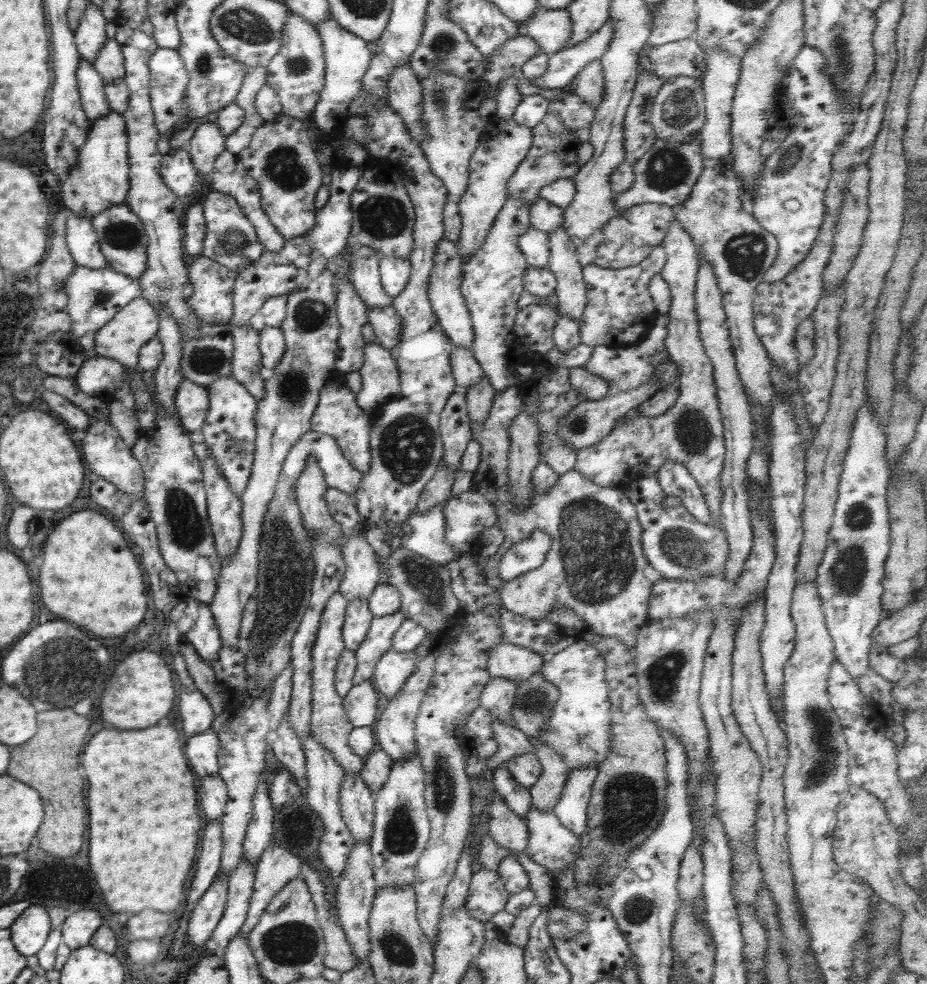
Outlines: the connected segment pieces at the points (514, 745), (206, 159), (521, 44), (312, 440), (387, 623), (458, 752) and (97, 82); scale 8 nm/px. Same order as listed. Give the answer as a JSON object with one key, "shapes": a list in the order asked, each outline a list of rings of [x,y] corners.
{"shapes":[[[[493,718],[492,727],[495,734],[498,751],[489,759],[487,766],[493,770],[496,766],[506,764],[517,755],[535,754],[534,746],[528,742],[528,737],[513,725],[506,725]]],[[[205,122],[198,125],[191,140],[188,154],[197,168],[201,184],[195,194],[186,197],[186,206],[199,202],[203,194],[209,191],[210,174],[214,168],[216,157],[225,151],[226,137],[215,122]]],[[[518,36],[507,40],[490,58],[484,58],[483,79],[490,86],[496,86],[502,79],[514,77],[516,87],[524,95],[538,94],[552,102],[560,99],[565,89],[540,88],[524,78],[522,66],[529,58],[541,53],[537,42],[527,36]]],[[[314,430],[306,432],[289,450],[279,479],[288,481],[294,485],[298,481],[298,478],[300,478],[301,470],[305,467],[310,455],[316,456],[317,464],[323,470],[324,480],[328,487],[341,490],[354,498],[356,490],[358,490],[360,483],[362,483],[363,474],[348,462],[348,459],[338,446],[336,439],[326,433],[320,433]]],[[[398,610],[386,616],[374,617],[367,635],[355,650],[357,665],[353,677],[353,686],[368,681],[386,652],[393,648],[392,637],[400,628],[405,616]]],[[[483,606],[482,609],[479,611],[474,611],[473,613],[468,613],[466,616],[458,616],[458,622],[459,622],[459,628],[458,632],[456,633],[456,636],[446,644],[439,646],[439,653],[437,654],[437,657],[435,658],[435,673],[434,678],[432,678],[432,684],[430,685],[430,688],[428,688],[428,694],[426,694],[426,698],[424,698],[424,702],[422,702],[422,706],[420,706],[420,714],[418,714],[418,718],[416,718],[416,726],[415,726],[415,750],[418,752],[418,755],[420,755],[420,761],[424,776],[425,776],[425,791],[424,791],[424,798],[425,798],[425,805],[426,810],[428,811],[428,817],[430,818],[430,832],[429,832],[429,841],[427,842],[426,848],[422,851],[422,854],[420,855],[420,858],[418,859],[416,870],[415,870],[415,879],[414,882],[411,883],[413,886],[413,889],[416,893],[417,898],[417,919],[420,923],[420,926],[422,927],[423,933],[427,936],[428,940],[430,940],[432,946],[435,945],[435,938],[437,937],[437,928],[441,919],[441,912],[442,907],[444,906],[444,897],[445,892],[447,891],[447,886],[450,880],[452,880],[452,877],[454,876],[456,865],[458,862],[458,859],[460,858],[462,849],[465,846],[465,842],[467,840],[467,837],[469,836],[469,833],[471,832],[471,819],[472,819],[472,807],[471,807],[471,800],[473,798],[471,794],[470,789],[470,780],[468,779],[468,774],[465,771],[465,762],[464,762],[464,754],[462,750],[462,736],[464,726],[466,726],[466,722],[468,722],[468,718],[472,716],[472,712],[476,711],[476,708],[479,708],[480,706],[480,698],[481,693],[483,692],[484,687],[486,687],[486,683],[490,681],[490,675],[487,669],[488,663],[487,660],[489,659],[490,651],[497,646],[497,644],[500,644],[503,641],[503,634],[500,628],[499,623],[499,606]]],[[[85,58],[80,59],[76,70],[77,83],[81,96],[82,110],[92,122],[106,116],[111,108],[105,95],[105,81],[100,73]]]]}

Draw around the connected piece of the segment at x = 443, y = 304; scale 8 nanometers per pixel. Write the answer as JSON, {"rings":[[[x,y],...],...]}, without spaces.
{"rings":[[[442,238],[436,247],[434,263],[428,279],[428,298],[431,302],[433,313],[438,318],[438,324],[442,327],[444,335],[447,335],[454,347],[472,348],[474,332],[471,323],[470,311],[465,303],[465,298],[460,290],[462,284],[462,262],[458,246],[452,241]]]}

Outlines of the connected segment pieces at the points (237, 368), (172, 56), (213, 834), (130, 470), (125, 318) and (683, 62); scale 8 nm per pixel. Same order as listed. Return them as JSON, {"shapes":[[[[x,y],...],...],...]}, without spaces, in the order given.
{"shapes":[[[[251,326],[231,327],[233,337],[231,376],[248,390],[257,403],[265,393],[265,380],[260,377],[262,364],[258,331]]],[[[158,47],[149,60],[151,74],[151,88],[149,90],[151,107],[154,111],[155,125],[162,137],[171,134],[179,125],[188,125],[185,120],[187,114],[186,89],[189,76],[182,57],[177,50]]],[[[212,820],[206,824],[204,836],[202,836],[202,848],[196,862],[196,872],[192,880],[187,902],[193,907],[195,902],[208,890],[219,874],[221,854],[223,851],[221,820]]],[[[89,416],[89,427],[85,430],[84,444],[82,444],[82,452],[84,452],[84,460],[88,463],[88,468],[98,477],[105,479],[116,486],[124,494],[134,500],[143,500],[145,498],[144,476],[140,463],[134,458],[131,447],[126,446],[119,432],[111,425],[109,420],[94,418]]],[[[141,296],[131,300],[126,306],[123,306],[112,320],[109,320],[94,338],[94,352],[98,355],[113,358],[120,364],[134,368],[139,361],[140,349],[148,340],[155,337],[159,329],[159,316],[157,310],[149,302],[146,302]]],[[[692,38],[655,47],[644,45],[639,52],[640,73],[649,70],[665,80],[675,76],[701,78],[706,63],[707,54]]]]}

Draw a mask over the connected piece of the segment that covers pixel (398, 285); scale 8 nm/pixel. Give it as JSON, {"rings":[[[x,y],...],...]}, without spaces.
{"rings":[[[379,256],[381,285],[388,296],[396,298],[396,295],[399,295],[408,285],[411,270],[410,262],[402,257]]]}

